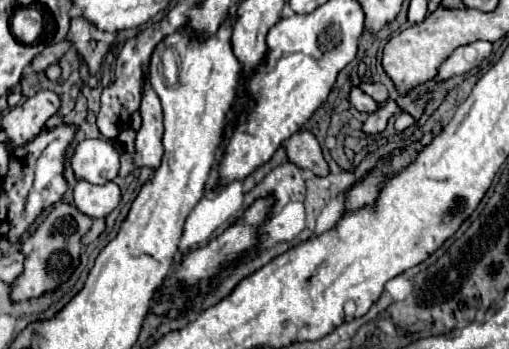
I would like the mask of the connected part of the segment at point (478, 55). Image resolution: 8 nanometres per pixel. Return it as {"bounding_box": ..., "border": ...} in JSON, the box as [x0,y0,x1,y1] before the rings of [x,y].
{"bounding_box":[433,41,493,82],"border":[[[475,41],[468,45],[461,46],[437,68],[437,76],[433,78],[435,82],[447,80],[455,74],[463,74],[471,68],[475,68],[481,60],[485,60],[491,54],[493,44],[487,41]]]}

